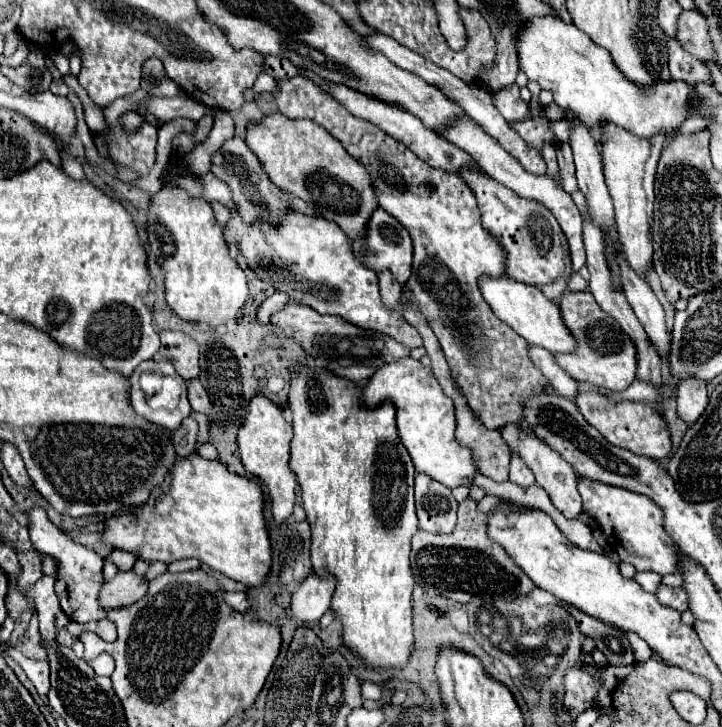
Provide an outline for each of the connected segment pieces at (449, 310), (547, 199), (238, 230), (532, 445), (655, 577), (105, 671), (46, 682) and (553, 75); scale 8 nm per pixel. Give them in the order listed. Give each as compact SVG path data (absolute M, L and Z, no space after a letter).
M294 77L288 81L280 81L280 91L276 91L274 97L278 101L280 113L284 113L290 119L312 119L320 123L328 133L332 133L344 145L344 149L352 157L362 161L374 177L374 189L378 193L380 207L386 209L390 215L396 215L396 219L400 219L410 231L410 237L414 241L414 267L412 267L412 277L408 279L406 285L412 289L416 309L424 313L432 331L436 333L442 351L446 353L446 361L452 369L452 377L466 395L474 415L478 415L478 419L488 429L500 429L506 423L520 421L524 417L524 403L532 401L532 397L544 391L554 393L550 381L530 359L526 339L520 337L516 331L512 331L504 321L500 321L490 311L490 305L484 301L480 293L478 279L482 275L486 277L506 275L506 253L502 245L496 241L496 237L482 227L480 209L474 191L468 185L464 185L464 181L460 181L456 173L446 173L442 169L430 167L428 163L420 161L420 157L416 157L398 139L390 137L372 123L350 115L336 99L332 99L324 89L320 89L310 79Z
M460 119L456 121L456 125L452 125L452 129L444 129L444 133L440 133L442 137L446 137L448 141L452 141L456 147L464 149L466 153L470 153L474 157L474 161L484 169L484 173L488 173L488 177L496 179L498 183L506 185L508 189L512 189L514 193L518 193L524 199L534 199L538 203L542 203L546 209L550 209L550 213L558 219L568 245L570 245L570 255L572 255L572 267L574 271L580 271L580 267L586 263L586 251L584 251L584 243L582 243L582 215L578 211L578 207L574 205L572 197L556 187L554 179L548 175L534 175L528 173L508 151L504 151L480 125L476 125L472 119Z
M212 173L200 175L200 181L204 185L204 199L220 201L232 211L232 219L224 227L224 237L228 243L236 241L238 251L248 259L252 271L262 281L274 285L276 291L284 291L292 299L314 307L318 313L340 315L352 325L390 335L410 349L422 347L420 333L398 311L384 307L378 293L376 273L354 255L352 239L348 239L338 225L324 217L308 217L300 211L288 213L288 221L284 221L284 225L268 225L268 221L244 225L232 205L228 185L224 185L224 181L216 181Z
M506 425L504 429L500 429L502 437L506 439L506 443L510 445L512 451L518 451L520 457L524 457L524 463L534 471L536 475L536 483L540 487L546 489L546 493L550 495L550 501L554 503L554 507L566 517L566 519L578 519L584 509L582 509L582 499L580 499L580 493L578 493L578 487L576 487L576 481L578 481L578 475L574 471L574 467L558 453L554 451L552 447L548 447L544 441L540 439L534 439L526 433L520 431L518 425Z
M644 571L644 573L636 573L634 577L644 591L650 591L650 593L656 593L656 589L662 585L662 575L660 573L654 573L654 571Z
M102 653L95 660L89 661L88 664L94 669L96 675L111 676L115 669L115 662L111 655Z
M18 651L18 657L12 657L12 659L20 663L20 667L26 671L28 679L32 681L32 685L36 687L36 691L40 695L46 695L50 691L50 669L48 669L48 661L26 659L20 651Z
M558 17L530 21L522 29L516 47L520 53L520 69L528 79L538 81L542 89L550 89L554 93L554 103L576 113L588 127L612 123L636 137L650 139L658 133L668 137L690 117L690 83L670 79L652 87L640 87L624 77L604 47L598 47L576 25L564 23Z

